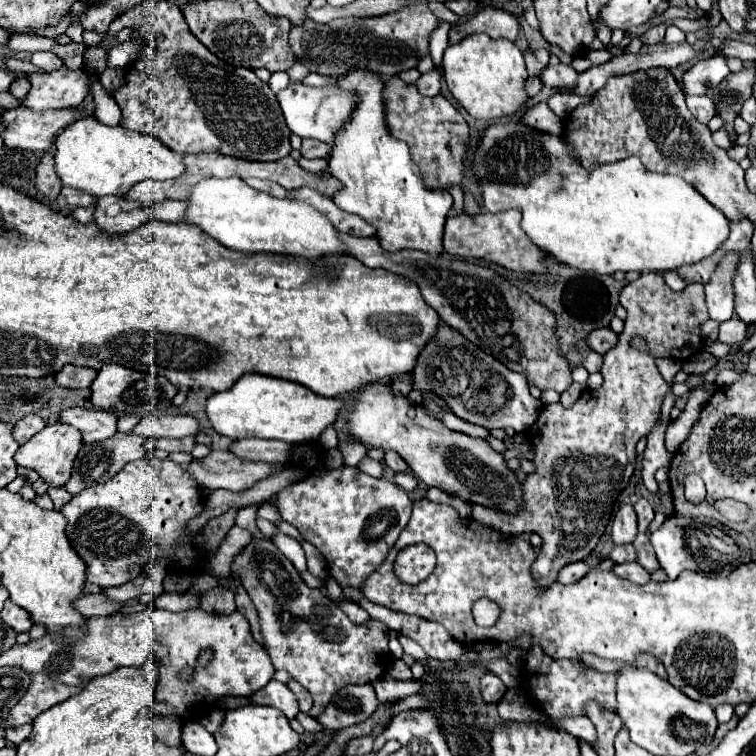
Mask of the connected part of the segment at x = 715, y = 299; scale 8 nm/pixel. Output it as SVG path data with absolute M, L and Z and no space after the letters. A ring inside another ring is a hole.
M724 257L718 273L714 273L714 281L706 285L706 305L710 319L722 323L734 315L734 293L730 289L730 277L734 273L734 265L738 257Z

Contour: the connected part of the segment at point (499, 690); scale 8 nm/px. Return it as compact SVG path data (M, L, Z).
M486 673L480 679L480 697L484 703L498 703L504 697L504 693L506 693L506 687L496 675Z

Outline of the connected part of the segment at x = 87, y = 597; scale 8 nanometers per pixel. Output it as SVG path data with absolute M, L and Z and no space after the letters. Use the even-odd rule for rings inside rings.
M84 593L84 595L80 595L74 603L74 609L78 609L78 613L82 615L82 617L94 617L94 615L112 615L112 613L116 613L120 607L122 607L122 603L116 603L116 601L110 601L108 597L104 597L104 595L92 595L92 593Z

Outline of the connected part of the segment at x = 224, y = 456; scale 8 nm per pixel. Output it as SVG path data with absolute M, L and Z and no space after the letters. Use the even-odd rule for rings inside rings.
M212 451L204 459L192 459L186 465L186 471L196 479L198 485L212 491L244 491L270 475L270 463L252 463L238 459L228 451Z

